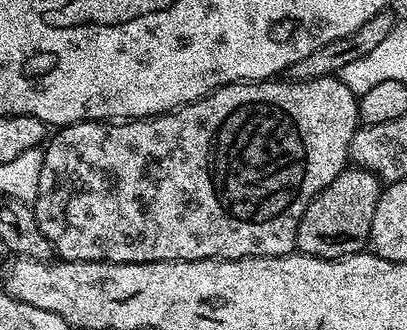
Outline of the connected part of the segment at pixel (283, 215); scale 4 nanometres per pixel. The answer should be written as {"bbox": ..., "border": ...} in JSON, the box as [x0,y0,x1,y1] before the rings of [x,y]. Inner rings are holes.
{"bbox":[32,75,360,264],"border":[[[337,75],[321,76],[315,80],[289,81],[285,78],[271,78],[257,82],[243,82],[240,84],[225,84],[210,95],[202,97],[195,104],[186,104],[182,108],[175,108],[173,112],[163,112],[160,116],[147,116],[137,120],[122,122],[122,130],[118,130],[118,140],[124,142],[124,160],[122,160],[122,174],[120,174],[120,190],[118,198],[110,200],[106,196],[98,196],[88,190],[74,188],[72,184],[72,166],[74,166],[74,150],[66,142],[66,136],[55,131],[49,137],[44,148],[44,166],[40,166],[40,186],[38,197],[32,201],[35,222],[42,231],[44,238],[51,244],[53,251],[63,260],[103,260],[105,264],[147,264],[161,260],[239,260],[245,256],[289,256],[295,251],[298,243],[298,232],[290,232],[290,224],[294,224],[294,216],[302,216],[320,190],[328,186],[328,182],[335,180],[343,168],[347,167],[350,159],[350,143],[352,134],[360,127],[358,119],[358,97]],[[278,104],[306,104],[306,108],[298,108],[294,112],[294,132],[302,132],[306,136],[306,148],[290,148],[282,136],[286,136],[286,120],[282,120],[282,108]]]}

